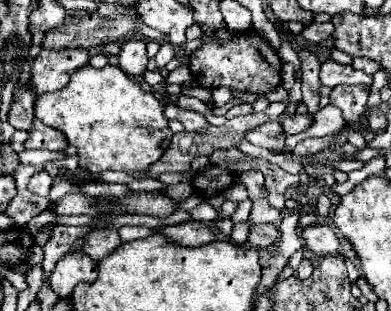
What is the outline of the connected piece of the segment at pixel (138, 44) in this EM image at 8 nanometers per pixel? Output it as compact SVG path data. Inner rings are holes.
M133 39L123 43L119 53L121 69L131 77L141 77L147 69L147 51L143 39Z

